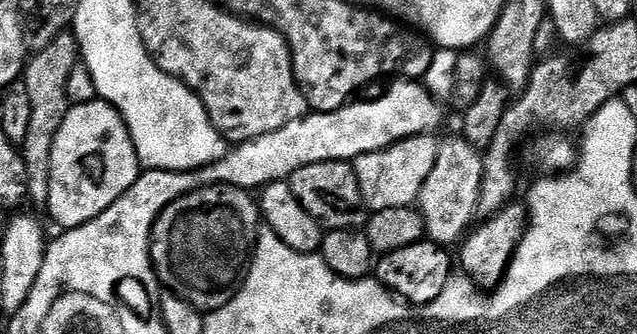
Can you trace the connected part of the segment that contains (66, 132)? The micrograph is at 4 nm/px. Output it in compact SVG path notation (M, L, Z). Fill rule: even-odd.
M96 99L84 105L72 104L67 110L65 119L53 141L53 159L51 160L51 174L49 175L49 199L46 212L51 212L51 217L60 226L60 230L76 229L101 215L125 191L133 187L139 178L141 166L139 157L133 147L131 133L123 121L123 116L112 105L102 99Z

